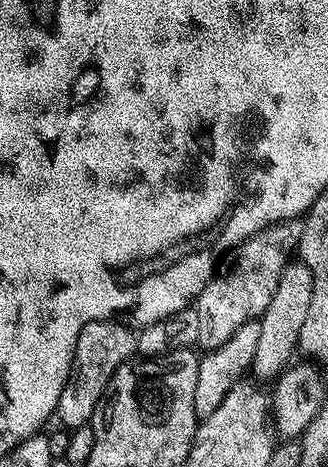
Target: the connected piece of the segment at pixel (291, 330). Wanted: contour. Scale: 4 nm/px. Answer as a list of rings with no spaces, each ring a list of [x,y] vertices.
[[[300,261],[286,263],[279,273],[279,285],[275,285],[271,305],[267,305],[259,320],[259,346],[255,348],[252,374],[273,379],[294,362],[293,351],[298,350],[299,333],[303,329],[303,321],[307,321],[307,309],[311,309],[312,292],[311,269]]]

